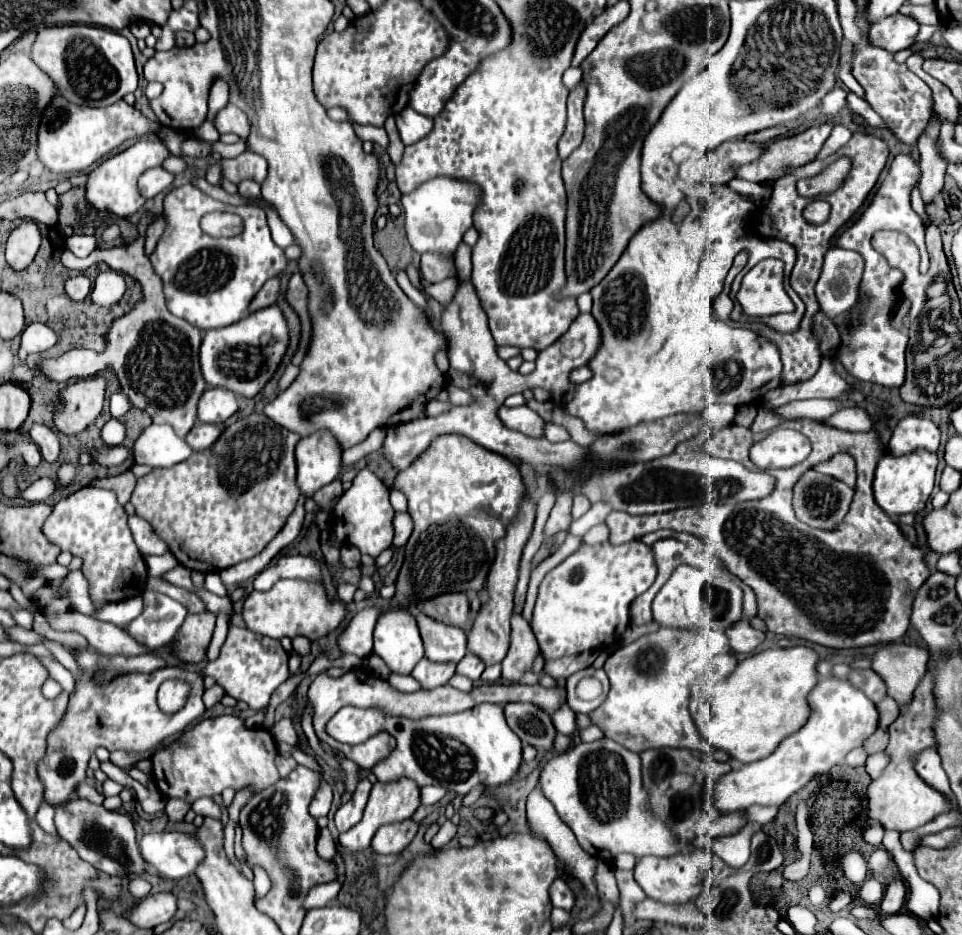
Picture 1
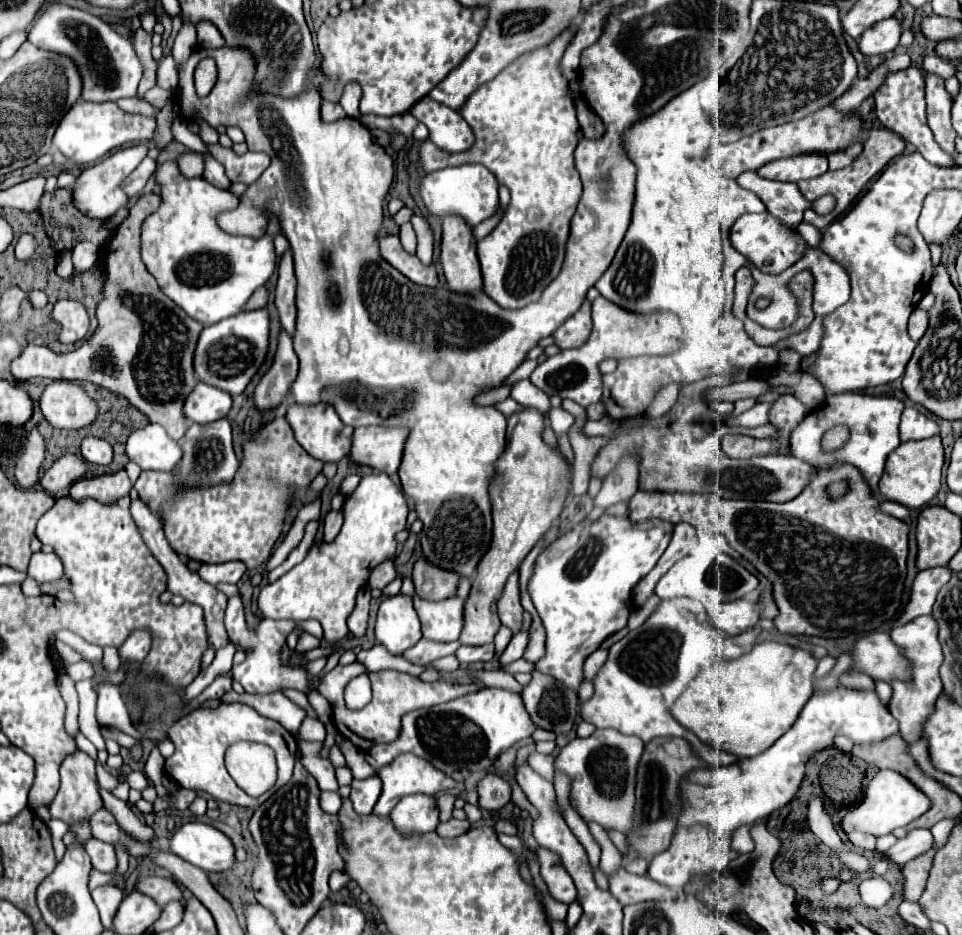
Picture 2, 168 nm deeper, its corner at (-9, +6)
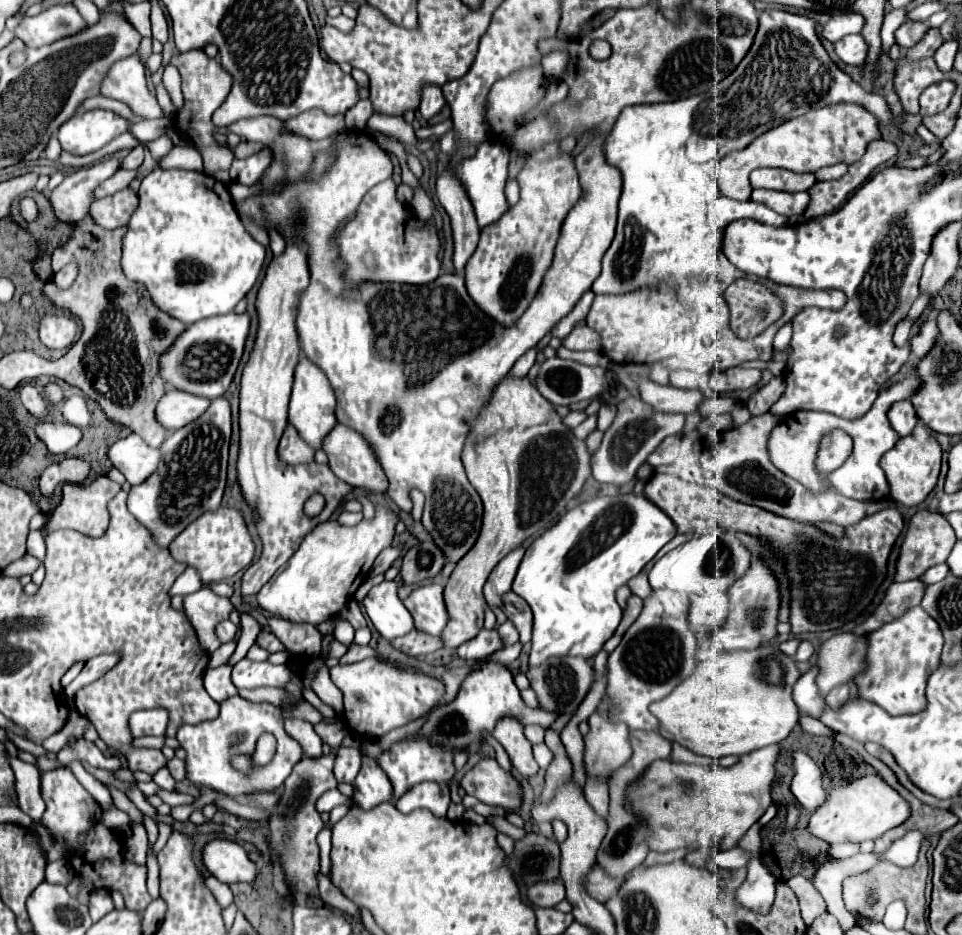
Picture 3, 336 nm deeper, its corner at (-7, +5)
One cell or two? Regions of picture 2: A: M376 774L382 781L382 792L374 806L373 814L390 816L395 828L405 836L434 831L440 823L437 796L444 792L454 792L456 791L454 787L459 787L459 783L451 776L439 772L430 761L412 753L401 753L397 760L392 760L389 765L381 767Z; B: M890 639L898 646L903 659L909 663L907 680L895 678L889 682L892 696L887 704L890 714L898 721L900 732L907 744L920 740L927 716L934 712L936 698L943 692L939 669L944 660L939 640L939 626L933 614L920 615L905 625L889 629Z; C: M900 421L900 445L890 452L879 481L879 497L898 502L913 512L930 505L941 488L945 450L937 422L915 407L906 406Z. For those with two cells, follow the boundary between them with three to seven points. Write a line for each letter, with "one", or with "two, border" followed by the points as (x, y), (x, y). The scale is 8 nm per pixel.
A: two, border (436, 796), (427, 795), (422, 792), (405, 795), (394, 806), (389, 815)
B: one
C: two, border (938, 434), (919, 438), (900, 442)

